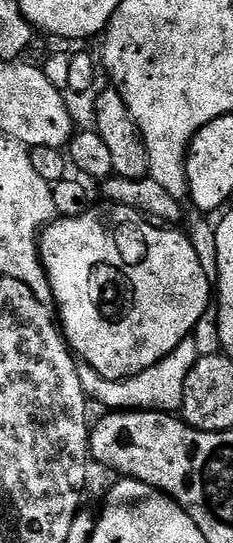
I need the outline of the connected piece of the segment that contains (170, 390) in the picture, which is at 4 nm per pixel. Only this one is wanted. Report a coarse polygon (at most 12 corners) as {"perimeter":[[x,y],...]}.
{"perimeter":[[184,339],[130,379],[99,377],[78,362],[79,381],[110,412],[181,406],[198,358]]}

